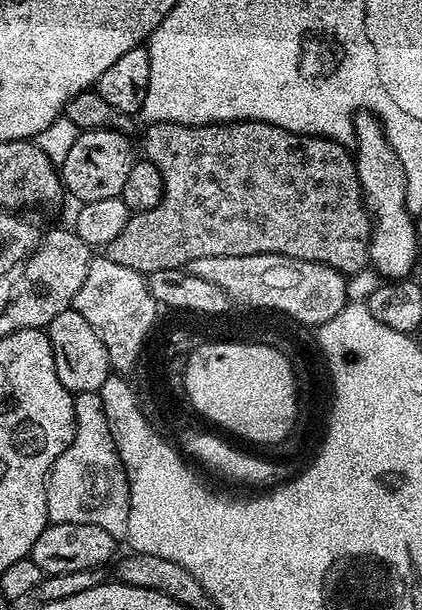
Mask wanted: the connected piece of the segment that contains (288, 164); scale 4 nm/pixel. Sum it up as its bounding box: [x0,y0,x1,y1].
[103,121,373,275]

